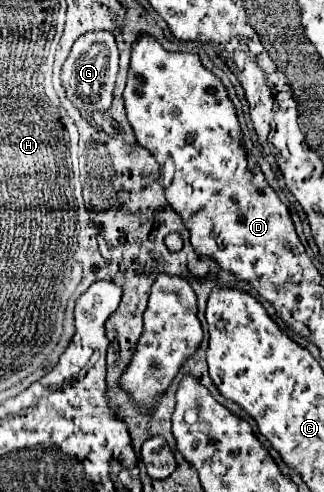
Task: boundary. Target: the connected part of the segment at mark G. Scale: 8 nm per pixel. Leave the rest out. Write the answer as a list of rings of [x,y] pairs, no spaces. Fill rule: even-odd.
[[[110,31],[84,33],[82,37],[76,39],[62,67],[62,85],[68,99],[80,105],[84,111],[106,111],[112,105],[116,71],[118,71],[118,49],[114,43],[114,35]],[[80,95],[82,95],[82,103],[80,103]]]

